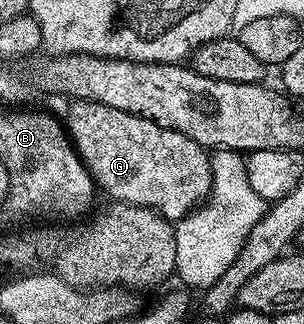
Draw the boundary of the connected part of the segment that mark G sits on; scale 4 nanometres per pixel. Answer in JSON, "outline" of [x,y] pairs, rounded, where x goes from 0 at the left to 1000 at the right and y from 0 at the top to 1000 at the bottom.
{"outline":[[[253,309],[237,324],[240,330],[214,352],[214,370],[207,358],[207,389],[214,377],[217,395],[227,398],[224,435],[253,463],[266,503],[293,525],[309,565],[329,583],[336,574],[362,599],[372,623],[467,636],[533,660],[539,673],[579,691],[688,608],[701,534],[691,512],[694,475],[678,454],[602,420],[602,407],[536,395],[500,377],[493,364],[342,327],[336,315]]]}

